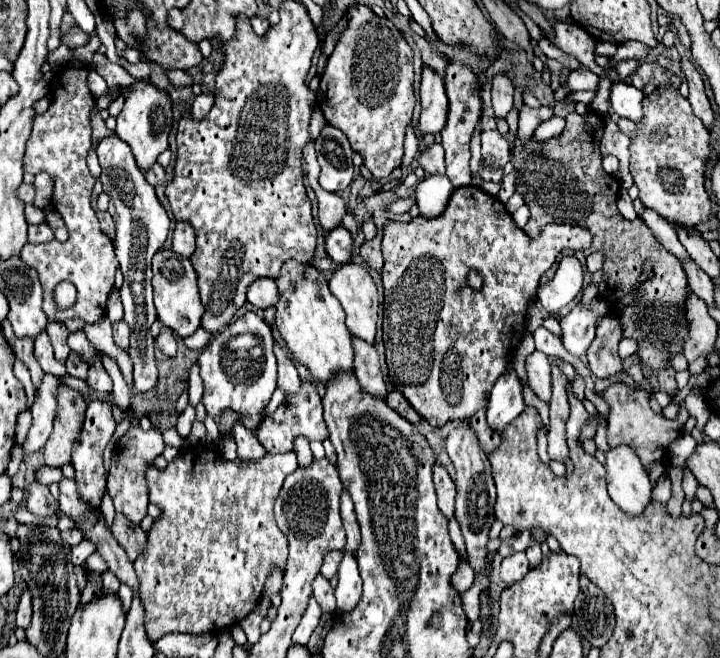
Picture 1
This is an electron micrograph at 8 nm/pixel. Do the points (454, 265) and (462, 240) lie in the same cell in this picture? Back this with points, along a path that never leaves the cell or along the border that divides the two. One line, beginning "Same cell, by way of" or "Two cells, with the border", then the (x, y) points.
Same cell, by way of (456, 253)

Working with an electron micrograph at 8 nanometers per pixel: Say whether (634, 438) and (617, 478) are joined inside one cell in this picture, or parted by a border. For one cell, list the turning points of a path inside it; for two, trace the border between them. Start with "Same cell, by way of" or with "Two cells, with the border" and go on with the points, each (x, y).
Two cells, with the border (611, 448), (627, 445), (636, 452), (642, 465), (649, 472)

